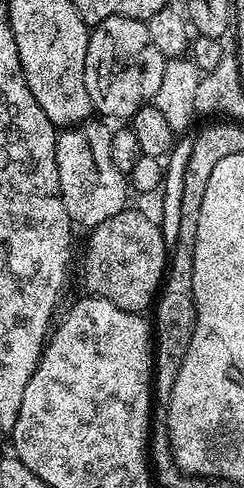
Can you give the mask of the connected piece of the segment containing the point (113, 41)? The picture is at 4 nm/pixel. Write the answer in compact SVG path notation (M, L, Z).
M108 18L100 22L88 35L86 52L86 92L90 92L92 109L97 115L108 118L131 119L132 115L155 99L158 88L162 88L162 72L165 56L155 47L147 25L139 18Z

